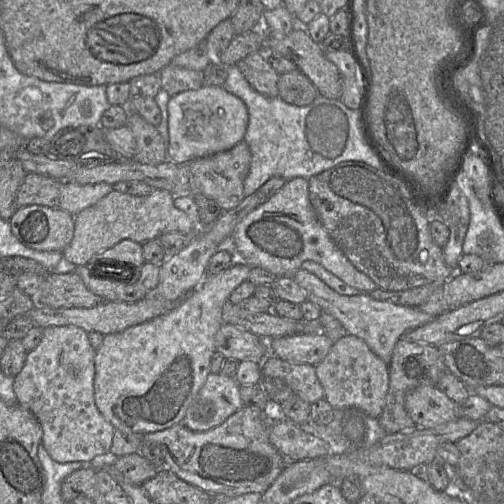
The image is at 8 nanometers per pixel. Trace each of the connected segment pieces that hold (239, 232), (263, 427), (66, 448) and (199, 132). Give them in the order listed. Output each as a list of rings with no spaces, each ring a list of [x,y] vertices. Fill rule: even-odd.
[[[308,179],[286,180],[270,198],[240,220],[231,234],[235,257],[252,267],[263,268],[276,277],[292,277],[301,264],[312,260],[360,292],[370,293],[376,284],[358,271],[338,248],[318,220],[309,200]]]
[[[243,406],[222,424],[208,431],[192,431],[179,423],[143,435],[141,444],[158,446],[164,456],[164,467],[212,497],[262,494],[281,473],[287,461],[269,439],[271,413],[274,412]]]
[[[76,326],[46,327],[40,343],[28,352],[22,370],[14,377],[17,404],[28,409],[38,420],[42,429],[42,445],[51,459],[58,463],[91,462],[99,455],[110,453],[116,429],[95,404],[95,355],[96,350],[91,346],[85,330]]]
[[[202,86],[178,93],[168,102],[167,159],[188,164],[194,159],[229,150],[244,139],[247,125],[245,103],[222,86]]]

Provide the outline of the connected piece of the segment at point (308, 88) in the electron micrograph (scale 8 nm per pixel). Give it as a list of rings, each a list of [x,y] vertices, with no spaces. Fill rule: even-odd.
[[[298,69],[279,74],[277,88],[278,96],[295,106],[307,106],[319,95],[309,78]]]

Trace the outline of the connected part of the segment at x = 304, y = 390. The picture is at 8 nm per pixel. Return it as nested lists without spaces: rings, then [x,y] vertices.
[[[273,355],[261,363],[264,377],[279,378],[303,401],[311,404],[324,399],[323,388],[311,364],[291,364]]]

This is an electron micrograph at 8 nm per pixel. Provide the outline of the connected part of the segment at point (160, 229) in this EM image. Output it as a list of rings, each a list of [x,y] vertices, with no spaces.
[[[154,189],[144,196],[133,196],[113,190],[74,216],[74,236],[62,251],[63,258],[75,265],[86,265],[93,255],[124,239],[143,244],[166,232],[193,235],[196,225],[186,213],[174,206],[174,197],[172,193],[161,189]]]

